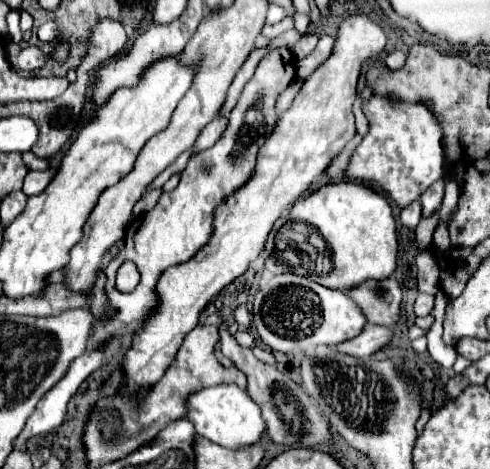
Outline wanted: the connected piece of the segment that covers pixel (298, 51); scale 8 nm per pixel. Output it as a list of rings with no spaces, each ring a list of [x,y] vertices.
[[[310,33],[310,35],[304,35],[294,47],[292,47],[292,51],[294,51],[294,55],[296,55],[296,59],[304,59],[314,47],[316,47],[316,43],[318,43],[318,39],[320,39],[320,33]]]

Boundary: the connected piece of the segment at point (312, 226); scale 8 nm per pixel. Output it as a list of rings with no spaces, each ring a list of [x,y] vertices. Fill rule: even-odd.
[[[330,183],[310,197],[298,199],[284,225],[274,229],[266,241],[266,269],[272,273],[298,273],[330,289],[352,289],[368,279],[386,279],[396,271],[398,235],[390,203],[376,191],[356,183]]]

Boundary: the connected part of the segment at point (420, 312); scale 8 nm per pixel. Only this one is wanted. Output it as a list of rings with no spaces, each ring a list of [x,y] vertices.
[[[420,293],[418,299],[416,299],[416,303],[414,303],[414,311],[416,311],[418,317],[426,317],[426,315],[430,315],[432,305],[434,305],[434,295]]]

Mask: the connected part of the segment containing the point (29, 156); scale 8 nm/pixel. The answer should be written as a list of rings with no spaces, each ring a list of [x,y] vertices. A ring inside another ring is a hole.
[[[31,151],[24,152],[24,161],[32,171],[46,171],[50,167],[48,159],[36,157]]]

